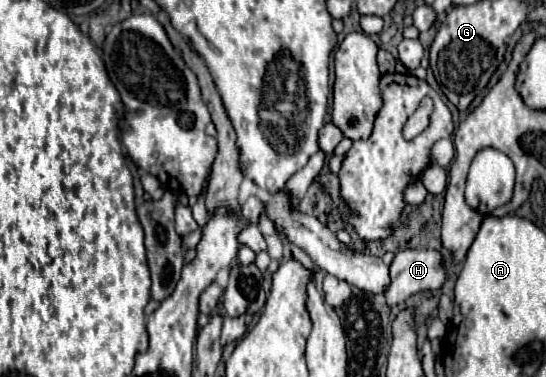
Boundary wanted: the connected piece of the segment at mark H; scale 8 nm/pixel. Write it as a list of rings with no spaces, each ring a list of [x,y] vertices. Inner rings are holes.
[[[436,249],[398,251],[390,265],[392,283],[386,289],[388,305],[398,305],[420,291],[442,289],[446,281],[444,257]]]

